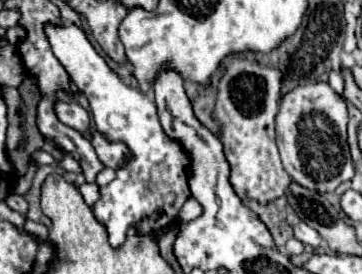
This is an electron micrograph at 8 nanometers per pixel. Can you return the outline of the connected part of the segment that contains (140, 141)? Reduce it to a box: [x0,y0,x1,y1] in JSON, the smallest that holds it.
[45,22,191,248]

